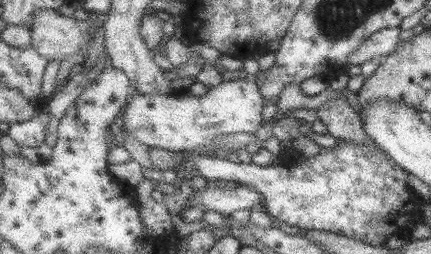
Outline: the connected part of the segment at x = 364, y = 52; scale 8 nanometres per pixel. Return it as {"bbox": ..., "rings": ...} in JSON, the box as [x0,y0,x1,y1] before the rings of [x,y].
{"bbox":[348,28,402,66],"rings":[[[387,28],[370,35],[354,53],[348,55],[348,63],[361,66],[374,57],[390,55],[401,43],[400,33],[402,29]]]}

